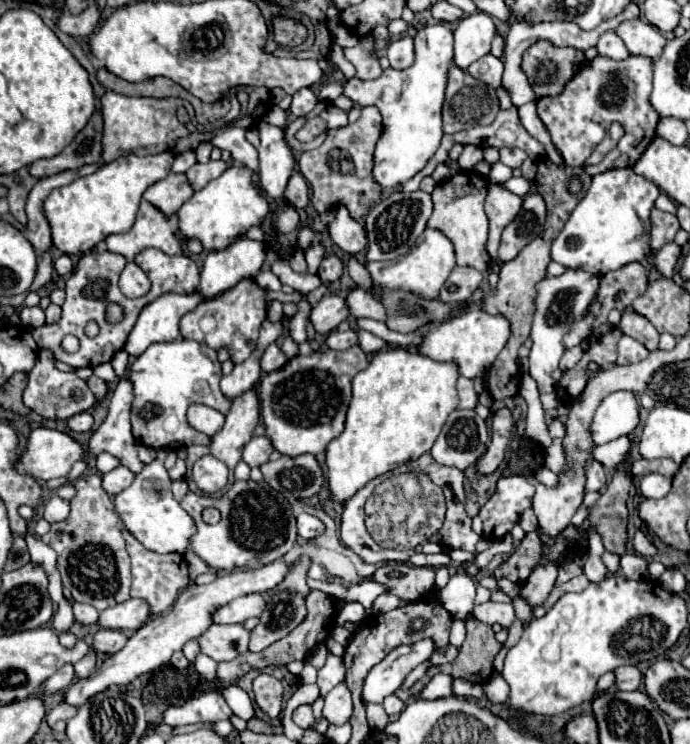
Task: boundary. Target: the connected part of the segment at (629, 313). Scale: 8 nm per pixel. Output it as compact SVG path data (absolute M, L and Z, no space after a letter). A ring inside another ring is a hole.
M627 309L621 317L621 323L617 325L617 329L633 339L637 339L639 343L643 343L649 351L655 351L659 345L659 333L657 329L639 313L635 313L633 309Z

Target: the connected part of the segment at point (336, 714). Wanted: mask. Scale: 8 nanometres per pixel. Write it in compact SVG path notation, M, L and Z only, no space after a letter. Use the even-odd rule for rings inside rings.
M345 681L339 683L337 687L333 687L327 695L325 695L325 707L323 707L323 717L329 723L341 725L345 721L349 721L353 713L353 703L351 703L351 691L347 689Z

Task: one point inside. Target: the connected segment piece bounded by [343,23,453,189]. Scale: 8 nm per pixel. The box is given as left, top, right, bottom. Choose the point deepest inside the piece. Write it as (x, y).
(410, 100)

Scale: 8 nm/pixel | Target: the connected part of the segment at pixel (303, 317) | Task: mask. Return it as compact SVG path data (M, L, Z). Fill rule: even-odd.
M303 299L303 301L299 301L299 311L297 311L297 315L289 321L289 335L291 335L291 339L293 339L297 345L301 345L303 341L307 341L305 325L307 325L309 313L311 313L311 305Z

